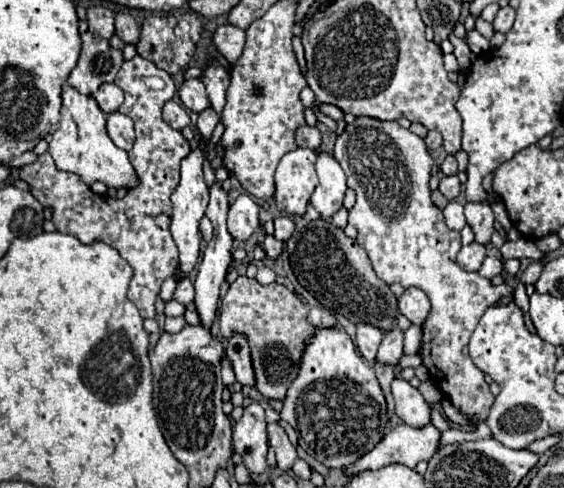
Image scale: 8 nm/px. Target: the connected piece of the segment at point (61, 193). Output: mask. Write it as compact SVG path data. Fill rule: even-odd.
M134 56L132 60L126 60L122 64L114 84L118 84L126 94L126 100L118 112L132 118L136 126L136 142L128 154L138 174L138 186L130 188L124 200L94 194L90 186L84 184L76 174L56 170L54 160L48 152L38 156L36 162L22 166L18 176L30 186L30 194L44 208L52 210L52 222L58 232L72 234L82 244L102 240L120 252L120 256L134 270L128 298L138 306L142 318L154 318L154 304L160 286L166 278L174 276L174 270L178 266L178 250L170 236L170 196L180 180L180 162L192 152L192 148L190 142L182 136L182 132L172 130L162 120L162 108L174 96L176 90L168 72L156 68L142 56ZM154 80L162 80L164 86L154 86Z

